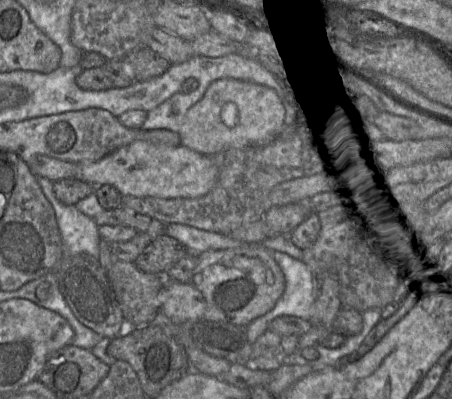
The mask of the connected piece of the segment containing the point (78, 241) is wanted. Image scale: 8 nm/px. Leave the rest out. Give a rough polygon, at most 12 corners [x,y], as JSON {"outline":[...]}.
{"outline":[[37,182],[54,209],[64,252],[99,260],[94,219],[60,202],[53,182]]}

